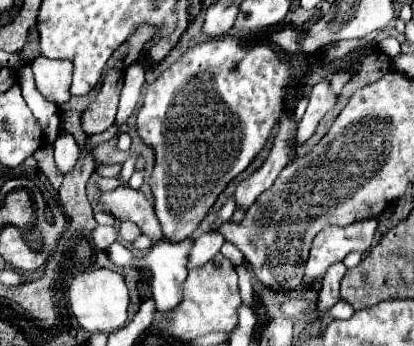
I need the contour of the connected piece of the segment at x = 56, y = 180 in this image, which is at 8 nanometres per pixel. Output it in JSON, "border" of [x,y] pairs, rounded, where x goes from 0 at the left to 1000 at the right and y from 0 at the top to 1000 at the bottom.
{"border":[[[99,425],[80,442],[80,454],[89,460],[89,477],[109,500],[109,512],[123,523],[128,546],[143,546],[147,523],[152,523],[152,506],[138,494],[138,483],[128,471],[128,431],[123,425]]]}

